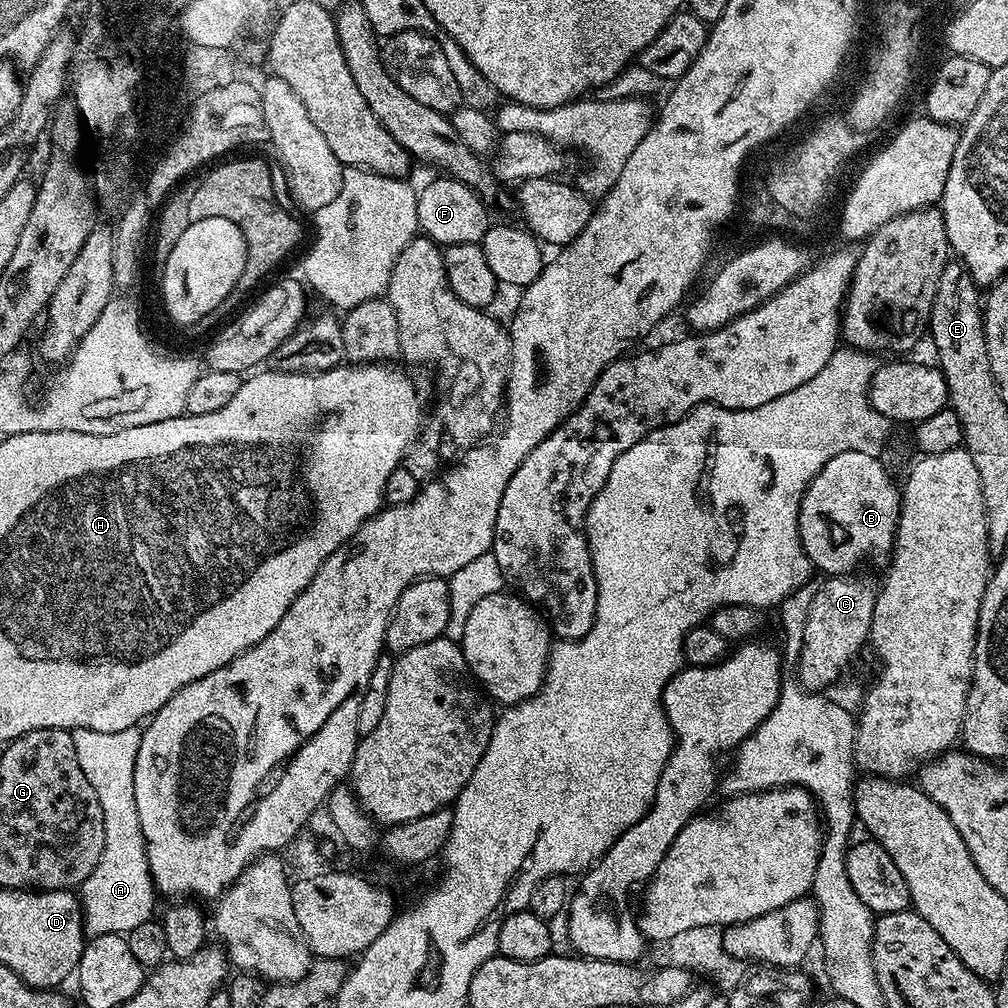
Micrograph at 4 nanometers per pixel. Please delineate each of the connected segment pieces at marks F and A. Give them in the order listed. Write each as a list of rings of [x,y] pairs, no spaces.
[[[441,175],[440,180],[432,180],[420,193],[414,196],[414,216],[416,212],[416,220],[420,223],[419,231],[428,239],[441,246],[450,244],[480,244],[483,241],[486,230],[490,226],[488,220],[488,208],[479,192],[476,192],[470,186],[466,186],[462,182],[452,179],[451,176]]]
[[[139,727],[126,730],[103,732],[102,730],[71,729],[74,738],[74,750],[78,753],[78,766],[82,766],[82,774],[90,786],[94,786],[94,794],[98,794],[98,802],[102,805],[102,818],[106,830],[106,842],[102,850],[102,858],[98,858],[98,866],[86,878],[78,889],[80,907],[84,909],[84,931],[89,937],[102,934],[127,934],[134,926],[142,926],[142,922],[153,919],[158,901],[156,885],[152,882],[150,866],[146,858],[146,841],[142,838],[142,822],[138,822],[138,806],[134,806],[134,762],[138,758],[140,745]]]

